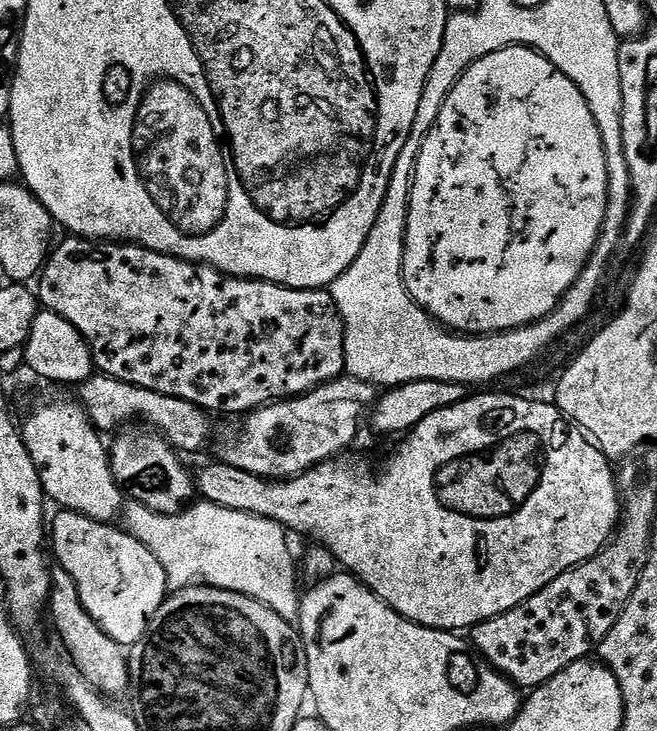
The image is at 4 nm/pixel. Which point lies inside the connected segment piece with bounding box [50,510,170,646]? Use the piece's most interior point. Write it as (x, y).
(122, 585)

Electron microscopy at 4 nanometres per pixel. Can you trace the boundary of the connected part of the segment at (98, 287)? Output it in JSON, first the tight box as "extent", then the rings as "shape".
{"extent":[38,238,345,414],"shape":[[[64,238],[60,245],[51,249],[50,255],[38,277],[38,300],[47,311],[58,314],[70,322],[82,334],[92,352],[93,365],[103,375],[112,376],[127,384],[133,384],[158,394],[182,398],[191,404],[215,412],[240,412],[247,414],[277,400],[287,400],[313,392],[320,384],[337,380],[345,375],[344,370],[344,323],[338,306],[332,300],[331,291],[318,288],[287,288],[265,280],[243,280],[240,276],[228,276],[208,264],[194,264],[191,260],[180,260],[138,244],[123,242],[97,242],[83,238]]]}

